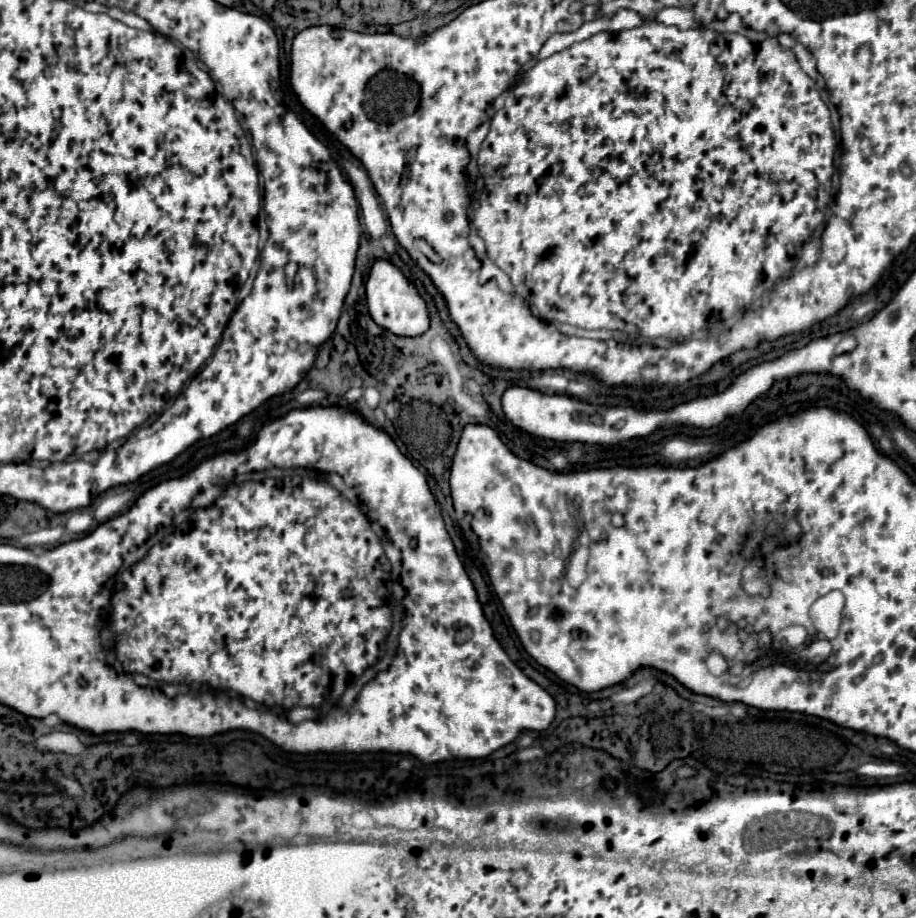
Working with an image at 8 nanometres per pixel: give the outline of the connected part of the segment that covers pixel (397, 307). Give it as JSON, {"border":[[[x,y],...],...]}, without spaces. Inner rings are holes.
{"border":[[[376,259],[370,269],[370,277],[366,283],[366,301],[372,319],[394,335],[418,337],[430,329],[430,313],[426,301],[420,297],[418,289],[410,281],[406,281],[404,273],[386,259]]]}

